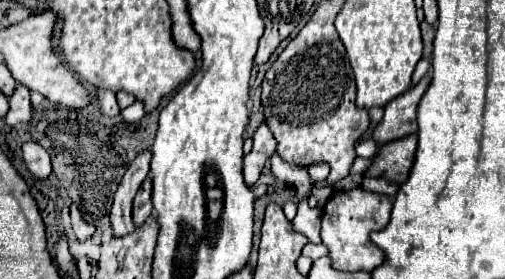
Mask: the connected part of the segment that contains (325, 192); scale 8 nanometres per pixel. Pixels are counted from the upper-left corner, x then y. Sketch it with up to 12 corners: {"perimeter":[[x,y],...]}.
{"perimeter":[[328,187],[312,189],[312,195],[318,200],[318,208],[323,209],[333,196]]}

